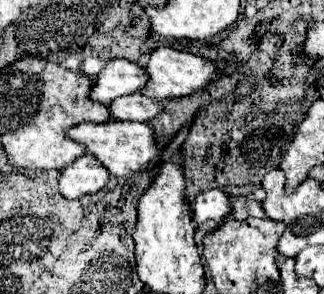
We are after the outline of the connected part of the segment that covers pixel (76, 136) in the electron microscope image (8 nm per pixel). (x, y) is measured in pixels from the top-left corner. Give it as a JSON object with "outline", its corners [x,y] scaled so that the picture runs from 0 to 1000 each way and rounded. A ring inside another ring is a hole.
{"outline":[[[324,412],[324,418],[244,418],[201,452],[213,473],[256,486],[269,520],[281,520],[343,595],[398,602],[454,554],[485,548],[485,493],[472,473],[472,439],[441,418],[380,418],[380,412]]]}

